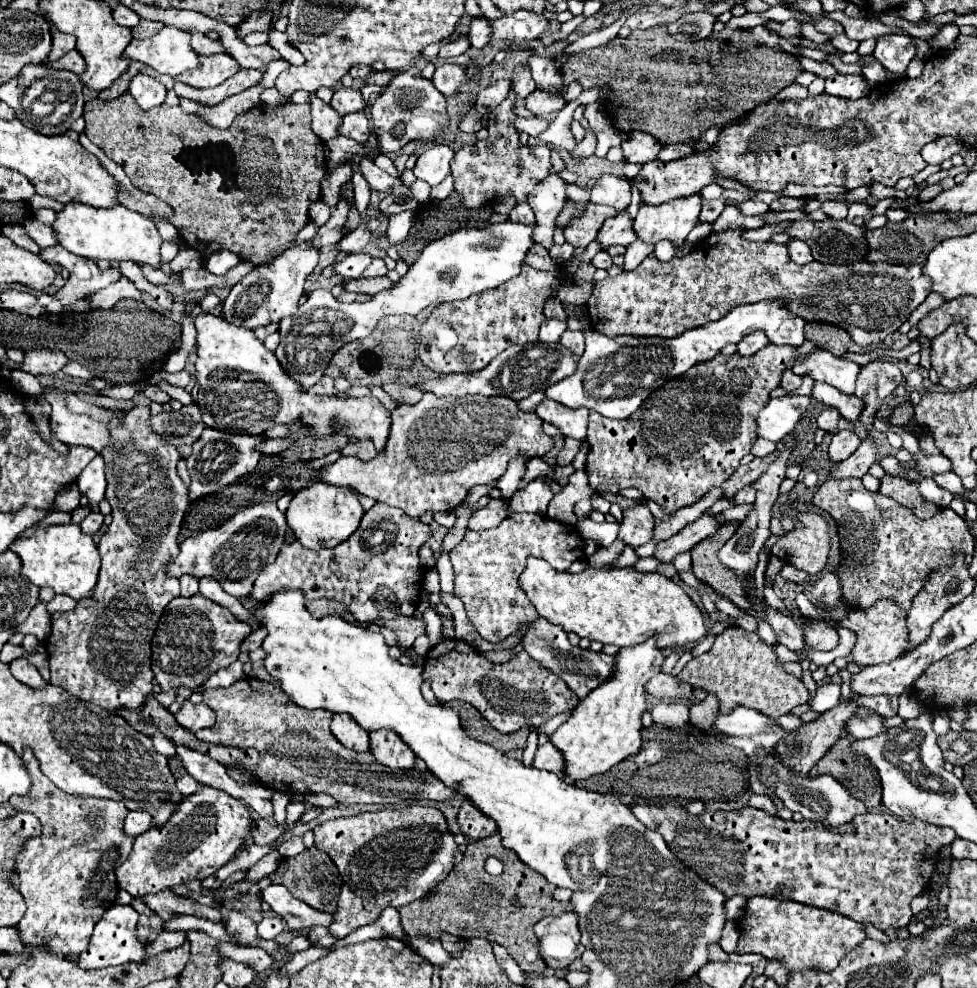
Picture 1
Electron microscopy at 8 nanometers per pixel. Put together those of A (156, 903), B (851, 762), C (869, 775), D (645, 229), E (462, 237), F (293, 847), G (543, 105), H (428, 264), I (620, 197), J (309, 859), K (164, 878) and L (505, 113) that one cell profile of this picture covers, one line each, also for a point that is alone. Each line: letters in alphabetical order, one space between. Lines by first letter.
A
B C
D
E H
F
G
I
J
K
L

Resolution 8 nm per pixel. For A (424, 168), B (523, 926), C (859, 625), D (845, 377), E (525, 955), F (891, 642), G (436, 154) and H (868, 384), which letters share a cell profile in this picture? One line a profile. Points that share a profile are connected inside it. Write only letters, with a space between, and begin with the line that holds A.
A G
B E
C F
D
H

